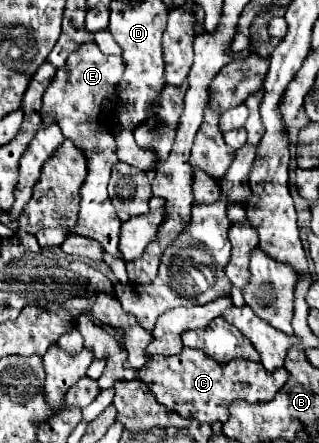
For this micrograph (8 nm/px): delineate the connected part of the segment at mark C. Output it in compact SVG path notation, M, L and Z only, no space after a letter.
M182 349L180 355L162 357L154 355L138 371L136 379L142 379L158 399L158 403L174 409L182 417L194 417L200 423L224 423L228 419L228 403L232 399L246 399L250 403L262 403L274 399L288 379L284 367L268 373L260 363L246 359L232 359L230 363L214 363L208 355L198 349Z

